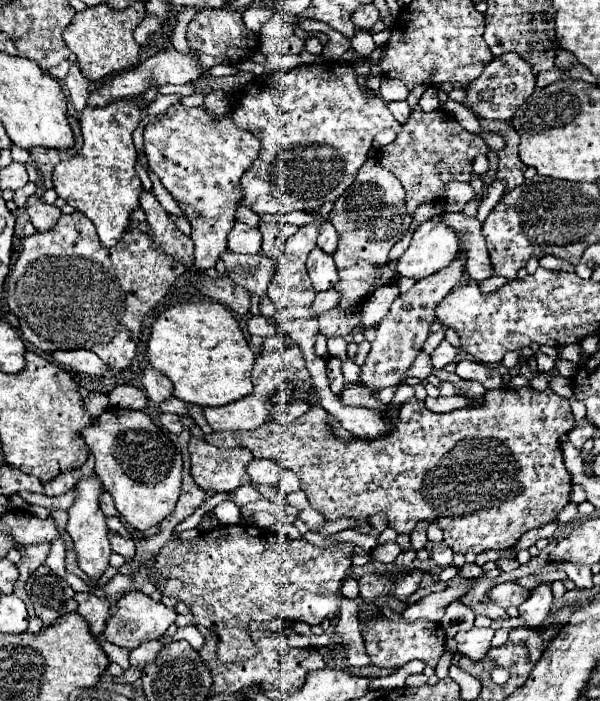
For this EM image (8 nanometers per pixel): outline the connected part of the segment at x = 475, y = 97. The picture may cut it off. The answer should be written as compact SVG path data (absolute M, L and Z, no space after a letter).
M504 52L502 56L496 56L492 62L484 66L480 78L468 84L468 96L464 104L470 106L472 112L488 120L510 120L516 108L534 92L534 88L536 88L536 74L532 72L530 64L526 64L522 56L516 52Z

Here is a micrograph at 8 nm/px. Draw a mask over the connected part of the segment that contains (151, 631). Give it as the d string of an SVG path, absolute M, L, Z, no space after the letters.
M128 592L124 594L116 606L112 616L106 622L106 630L104 630L104 638L116 646L134 650L138 644L148 642L148 640L158 640L164 636L164 632L176 622L176 610L174 608L166 608L162 602L152 600L150 596L142 594L142 592Z

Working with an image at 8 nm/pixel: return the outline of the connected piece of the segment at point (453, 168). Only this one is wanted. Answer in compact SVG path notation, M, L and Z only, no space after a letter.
M416 106L416 110L412 110L408 122L402 124L402 130L396 136L396 140L392 144L388 144L388 146L378 150L376 160L384 168L392 170L394 176L402 182L402 186L406 190L406 206L414 210L414 208L418 208L422 204L436 204L442 198L442 194L444 194L442 190L446 190L448 182L452 182L452 180L468 180L468 174L470 174L470 180L472 180L474 158L478 154L488 156L488 152L492 152L492 148L484 142L484 138L480 134L472 134L466 128L462 128L462 124L454 116L444 114L440 110L436 110L436 112L422 112Z

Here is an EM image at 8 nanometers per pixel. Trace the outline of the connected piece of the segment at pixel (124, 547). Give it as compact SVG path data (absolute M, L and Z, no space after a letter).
M110 532L108 538L110 538L110 544L112 544L112 552L124 556L126 560L132 560L132 556L136 554L136 542L134 540L122 538L118 532Z

